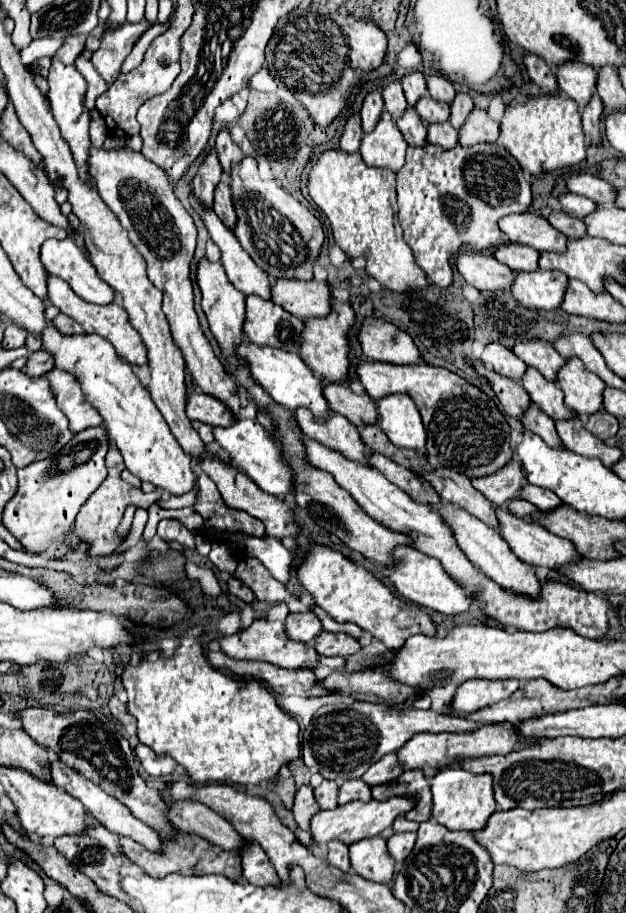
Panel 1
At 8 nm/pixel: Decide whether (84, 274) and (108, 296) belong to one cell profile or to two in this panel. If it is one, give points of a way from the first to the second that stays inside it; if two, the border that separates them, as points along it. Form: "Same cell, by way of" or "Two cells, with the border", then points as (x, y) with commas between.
Same cell, by way of (96, 286)

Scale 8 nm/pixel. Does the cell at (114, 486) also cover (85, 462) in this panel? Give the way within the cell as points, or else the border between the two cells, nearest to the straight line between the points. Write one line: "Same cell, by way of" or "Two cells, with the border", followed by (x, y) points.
Two cells, with the border (74, 524), (82, 505), (86, 503), (96, 489), (99, 489), (99, 486), (107, 477), (105, 458), (109, 442)

